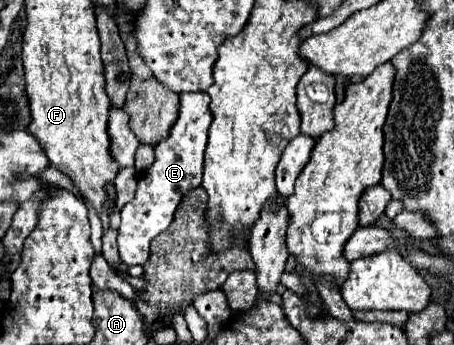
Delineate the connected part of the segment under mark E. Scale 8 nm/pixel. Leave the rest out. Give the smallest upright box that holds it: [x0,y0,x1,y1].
[117,92,211,264]

